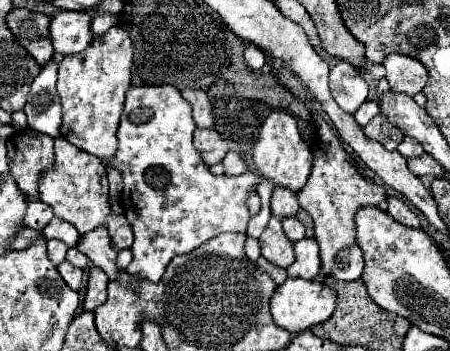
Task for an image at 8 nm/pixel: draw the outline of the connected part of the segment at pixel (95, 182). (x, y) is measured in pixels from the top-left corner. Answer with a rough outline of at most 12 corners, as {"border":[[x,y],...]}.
{"border":[[63,136],[39,178],[39,200],[79,232],[109,228],[131,248],[125,216],[109,208],[107,168]]}

